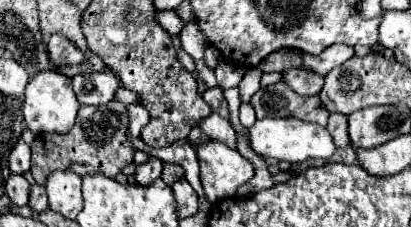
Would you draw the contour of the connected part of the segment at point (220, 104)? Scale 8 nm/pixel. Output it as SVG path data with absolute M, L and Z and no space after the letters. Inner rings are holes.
M208 88L204 94L202 94L202 98L212 106L212 110L214 112L218 112L222 118L228 118L230 114L228 114L228 102L226 102L226 98L224 98L224 94L222 94L222 90L220 88Z

